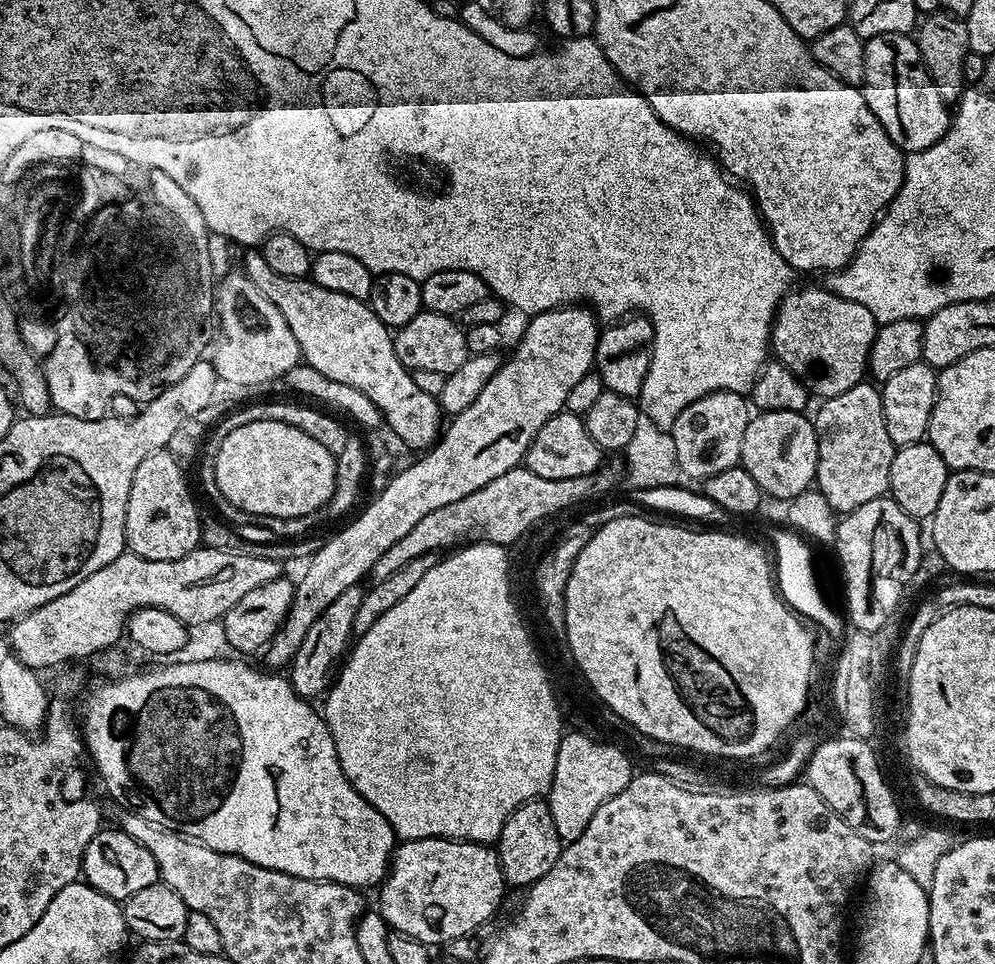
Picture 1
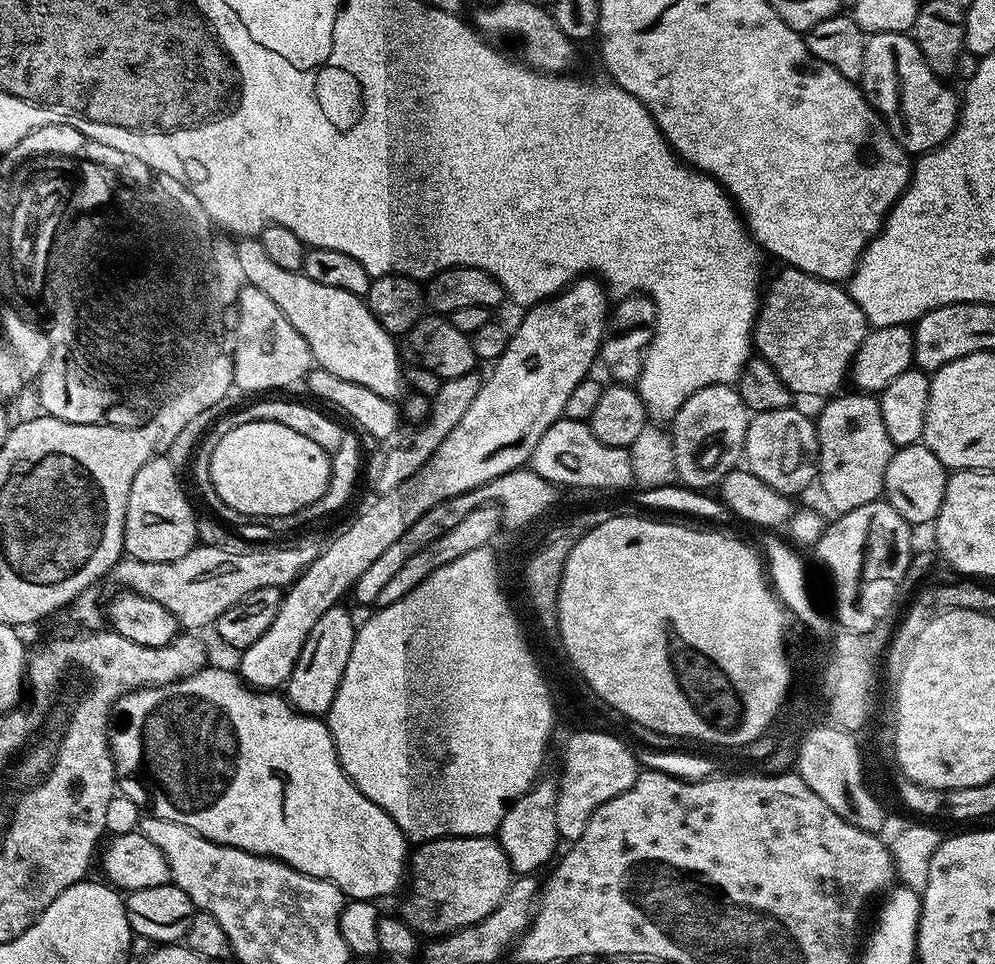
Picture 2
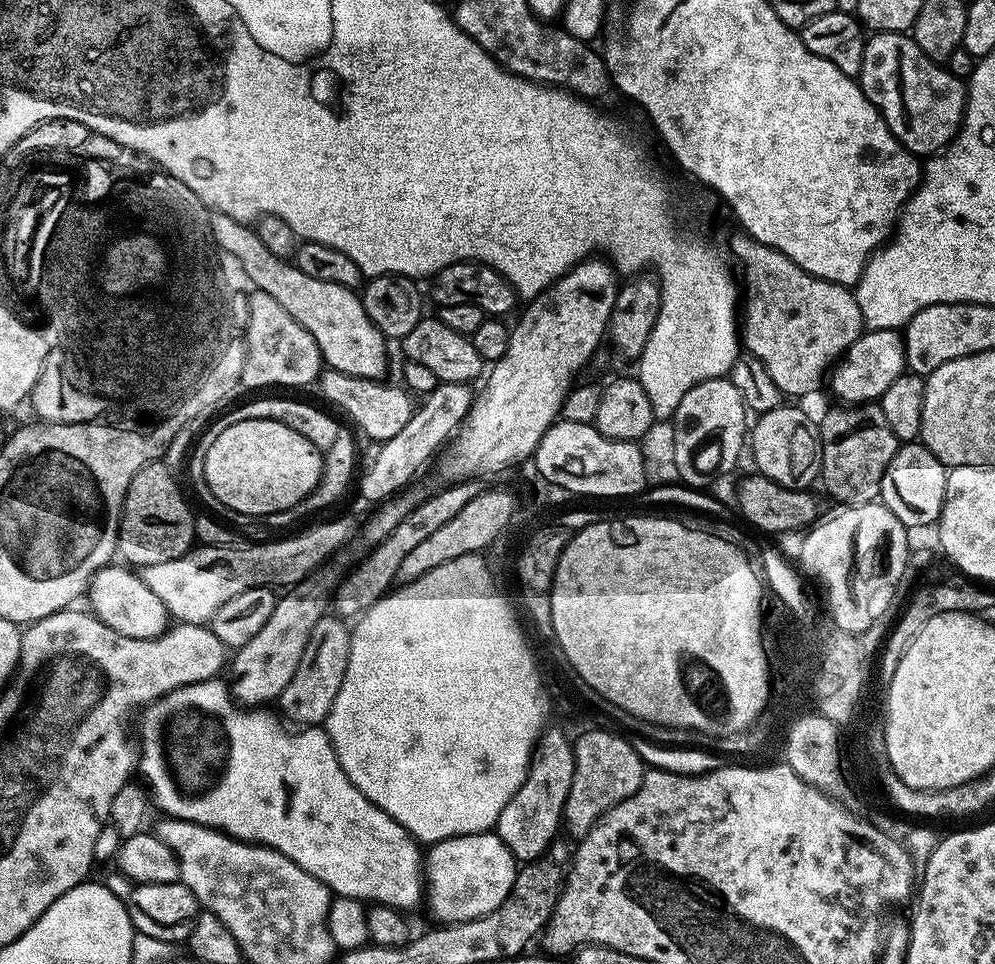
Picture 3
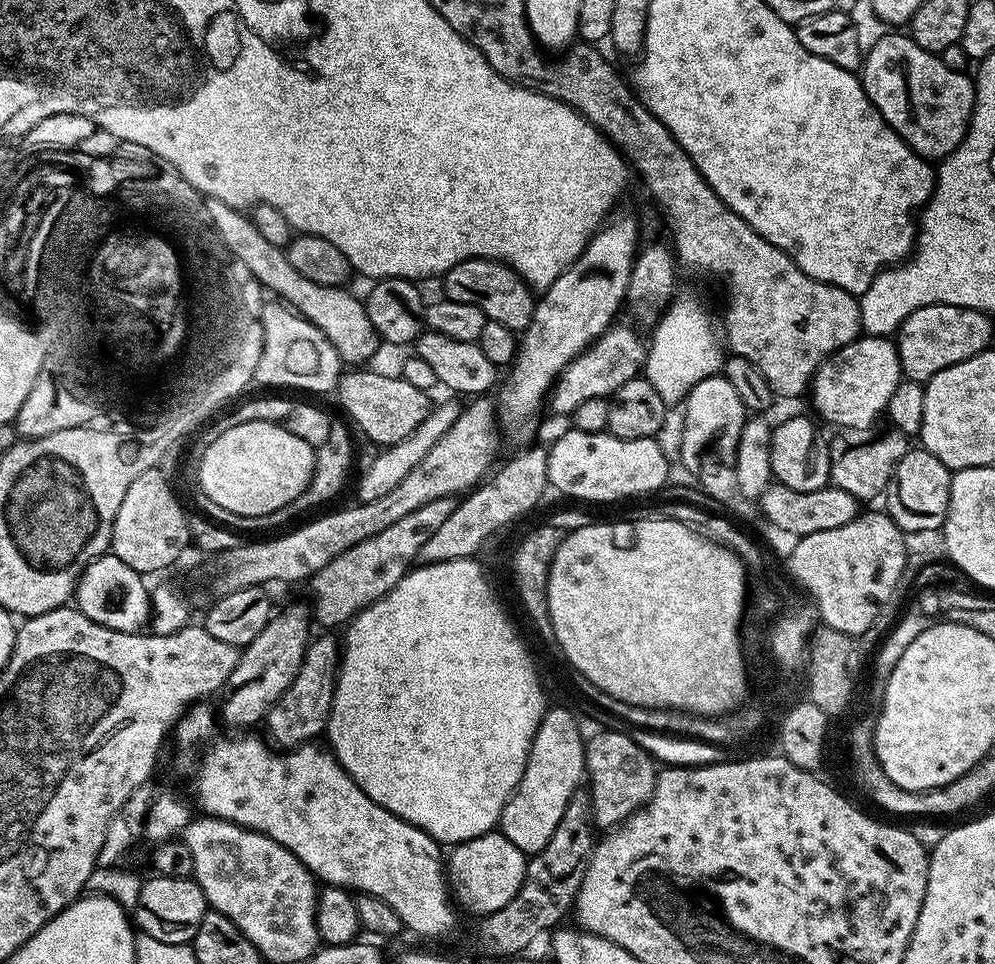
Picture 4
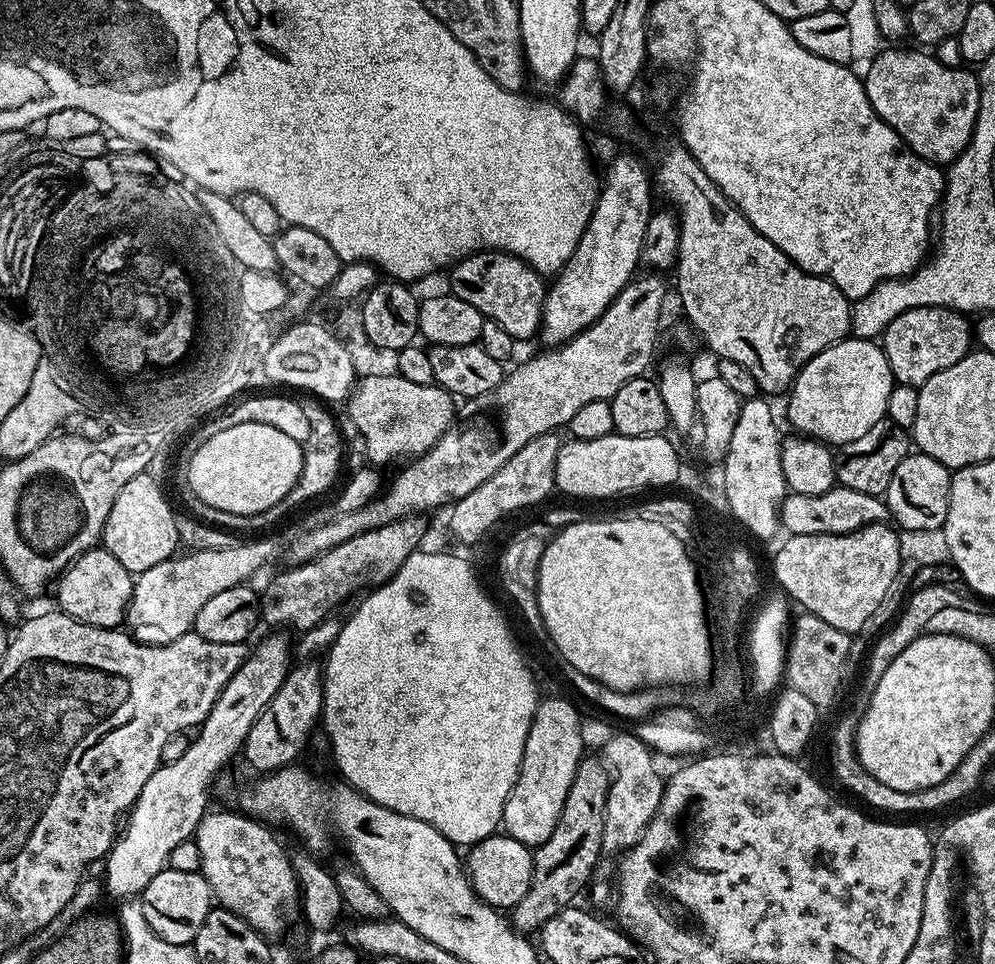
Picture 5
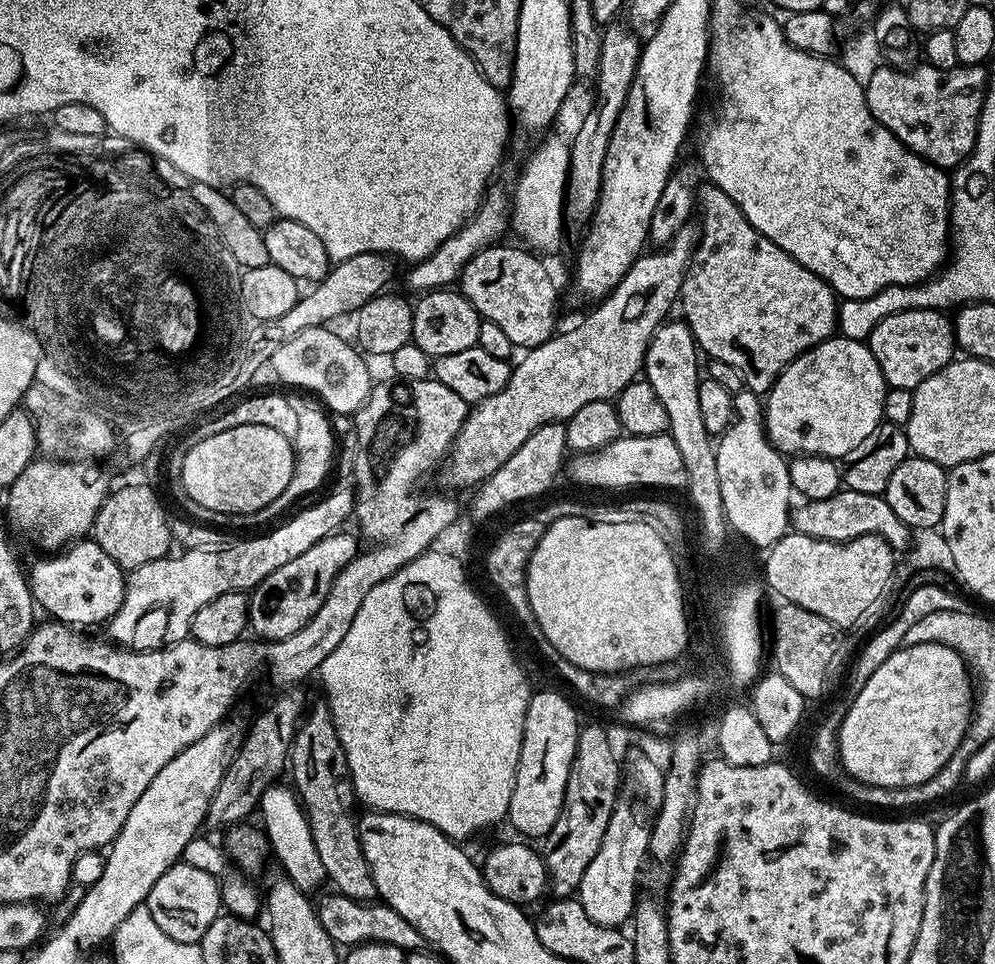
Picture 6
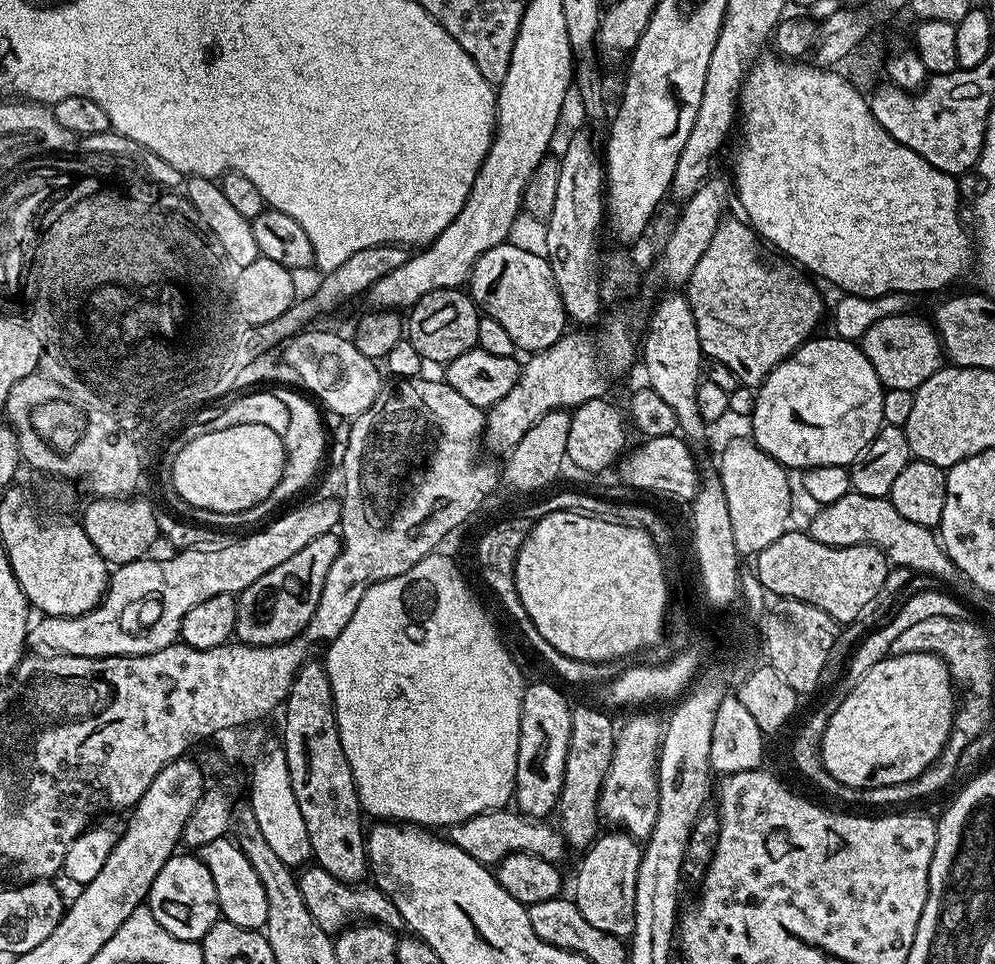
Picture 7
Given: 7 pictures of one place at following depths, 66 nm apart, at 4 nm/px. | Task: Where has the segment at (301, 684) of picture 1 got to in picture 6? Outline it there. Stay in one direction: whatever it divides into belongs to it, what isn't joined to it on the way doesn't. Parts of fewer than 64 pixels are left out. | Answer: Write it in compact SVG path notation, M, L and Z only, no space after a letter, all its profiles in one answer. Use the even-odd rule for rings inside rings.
M293 686L279 693L280 697L265 712L256 716L256 721L244 732L244 740L240 744L234 762L226 770L214 798L210 802L208 812L204 816L207 827L227 830L234 824L247 821L248 815L257 811L264 789L273 783L272 780L280 771L289 767L288 755L294 742L296 727L304 719L306 703L299 687Z

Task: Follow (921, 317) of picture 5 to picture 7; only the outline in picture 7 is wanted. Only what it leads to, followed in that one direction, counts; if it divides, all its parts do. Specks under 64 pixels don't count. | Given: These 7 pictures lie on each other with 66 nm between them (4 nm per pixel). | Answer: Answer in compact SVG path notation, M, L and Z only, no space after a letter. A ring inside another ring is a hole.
M901 314L898 316L887 316L858 341L861 350L870 358L870 366L874 366L874 374L878 374L880 383L885 389L910 390L915 393L934 373L942 367L942 349L940 337L936 335L935 327L916 316Z

